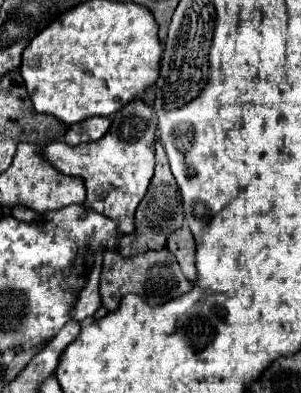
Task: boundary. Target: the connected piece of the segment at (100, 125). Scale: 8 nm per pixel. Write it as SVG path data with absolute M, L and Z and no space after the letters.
M89 117L81 123L75 123L73 127L69 127L69 131L65 133L63 141L69 145L79 145L79 143L89 143L89 141L97 141L101 139L101 135L105 135L105 131L109 129L111 119L109 117Z

